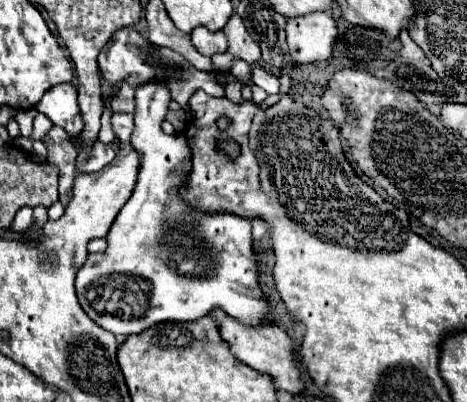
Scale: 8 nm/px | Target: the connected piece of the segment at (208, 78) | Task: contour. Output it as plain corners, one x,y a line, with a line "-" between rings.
119,29
119,31
115,31
111,35
107,45
99,53
99,69
101,69
103,77
111,85
117,85
119,81
127,81
131,87
137,87
143,81
151,81
151,79
167,81
171,85
169,89
171,89
173,101
177,101
187,111
187,119
191,119
191,111
187,107
187,99
197,89
203,89
205,93
209,93
213,97
223,97
225,95
225,87
217,83
213,71
199,71
199,69
195,69
187,59
183,59
183,55
179,55
179,53
167,49
167,47
147,45
147,41
135,29

